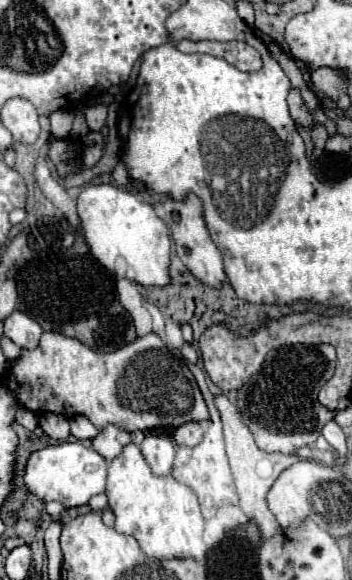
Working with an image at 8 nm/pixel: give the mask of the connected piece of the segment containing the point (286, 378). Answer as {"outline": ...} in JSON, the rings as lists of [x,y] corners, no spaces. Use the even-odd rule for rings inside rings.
{"outline":[[[291,345],[271,351],[261,371],[237,391],[237,409],[243,423],[251,429],[257,447],[269,453],[295,453],[305,445],[313,445],[323,425],[335,415],[317,401],[319,389],[333,373],[335,349],[331,345]],[[295,395],[299,395],[299,407]]]}

